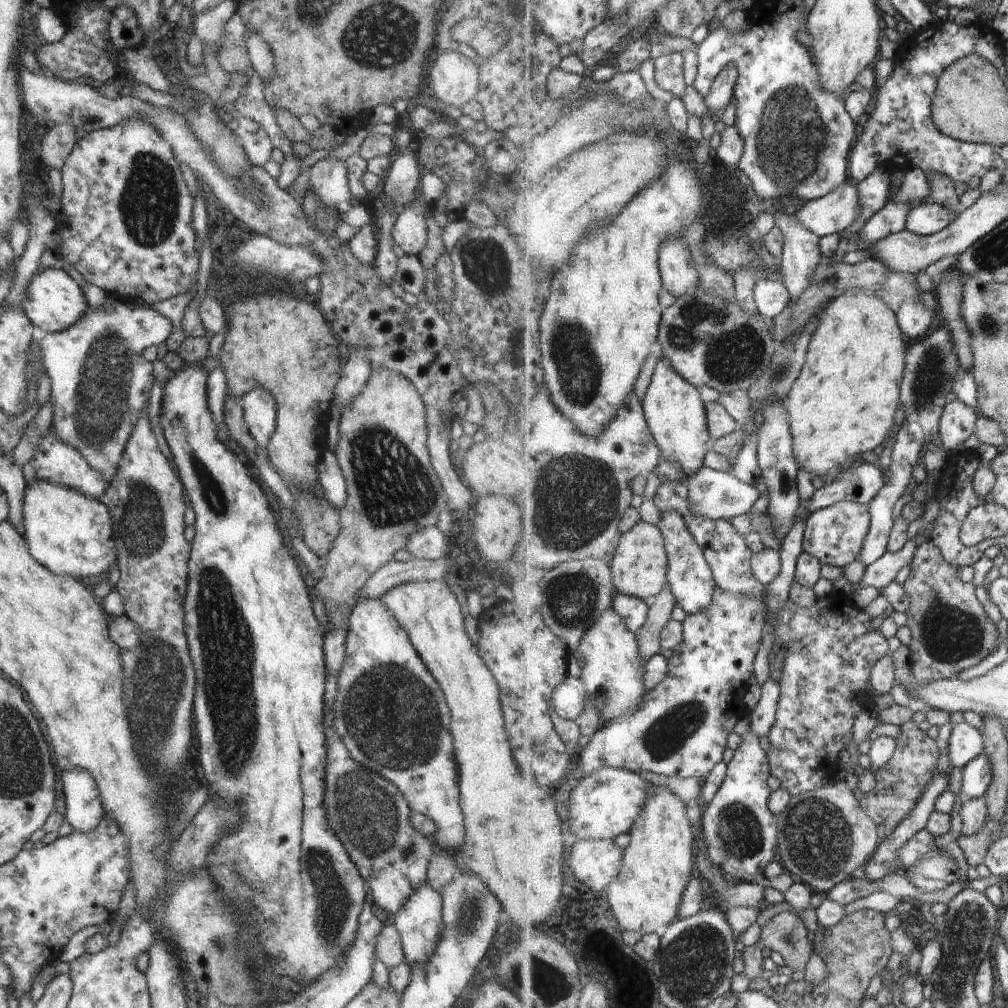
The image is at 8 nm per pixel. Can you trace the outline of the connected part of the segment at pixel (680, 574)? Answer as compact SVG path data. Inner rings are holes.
M668 510L668 512L662 513L662 526L659 526L659 528L663 531L667 540L670 559L668 584L678 598L678 605L687 615L698 614L698 612L706 610L708 606L712 606L712 602L716 602L718 582L714 578L714 570L706 559L704 550L698 545L695 536L689 530L684 516L676 510Z

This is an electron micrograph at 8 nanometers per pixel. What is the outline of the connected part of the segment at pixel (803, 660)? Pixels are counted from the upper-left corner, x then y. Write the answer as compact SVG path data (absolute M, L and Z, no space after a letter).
M833 592L825 599L819 599L818 604L814 608L802 608L798 606L796 602L788 600L788 604L784 606L784 610L779 614L779 624L776 626L776 640L779 640L782 646L786 646L788 651L786 652L785 666L783 670L783 677L779 684L781 687L781 700L778 710L776 725L772 728L769 735L769 741L772 746L768 750L768 754L771 759L772 775L781 781L781 788L786 788L792 792L792 795L802 795L814 790L822 790L827 785L830 785L830 780L834 780L838 777L838 772L834 768L838 768L838 760L840 760L840 754L842 750L849 748L850 744L854 744L855 733L854 728L856 720L858 718L858 712L860 712L860 694L864 688L870 686L870 674L873 674L873 670L876 664L880 662L884 656L891 653L890 644L888 644L888 638L882 634L882 630L874 630L872 628L872 622L874 622L872 616L868 614L868 610L864 608L858 608L856 604L856 598L854 595L846 595L838 592Z

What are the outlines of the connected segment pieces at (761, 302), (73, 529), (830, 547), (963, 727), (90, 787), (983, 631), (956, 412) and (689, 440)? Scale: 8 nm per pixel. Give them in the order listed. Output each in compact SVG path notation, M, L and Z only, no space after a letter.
M762 278L762 280L758 281L755 298L761 314L772 320L781 316L792 302L789 289L780 279Z
M37 479L27 484L21 512L21 535L27 543L27 550L50 573L82 580L102 574L117 565L111 515L97 499Z
M843 501L814 514L807 522L803 548L823 564L844 568L858 560L864 552L873 517L870 506L853 501Z
M967 722L954 725L949 740L949 757L954 767L964 769L985 750L985 736L980 730Z
M80 768L62 772L62 786L66 796L65 820L76 832L96 830L103 818L103 808L94 778Z
M928 540L919 546L912 563L912 576L904 585L912 600L906 612L909 617L907 626L913 631L914 638L914 642L910 644L914 668L912 688L925 686L936 680L956 679L960 672L984 662L990 654L994 654L1000 648L1002 639L998 626L990 620L984 604L976 596L976 586L964 582L960 570L962 567L952 566L952 562L948 562L944 552L940 550L940 546L936 546L934 540Z
M959 399L950 402L944 412L939 432L943 445L952 451L956 450L960 444L976 434L979 418L976 409L968 407Z
M656 346L653 354L659 356L659 364L653 384L643 400L647 420L652 435L663 451L663 457L668 456L670 460L678 462L684 468L684 472L692 477L694 474L700 474L700 470L704 469L704 460L708 452L715 449L709 430L707 405L704 404L698 388L687 382L671 364L671 360L665 358L661 346Z

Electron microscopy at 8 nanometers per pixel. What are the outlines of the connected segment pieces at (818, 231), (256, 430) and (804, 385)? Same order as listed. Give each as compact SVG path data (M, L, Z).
M848 182L827 197L808 202L796 214L804 227L822 238L844 234L859 220L862 210L859 188L856 182Z
M254 389L241 399L242 413L249 434L258 447L267 450L277 424L277 403L263 389Z
M854 288L848 293L840 293L840 296L833 300L826 306L826 309L821 315L821 324L818 331L814 334L814 339L811 343L811 350L807 355L807 364L803 369L803 374L800 376L799 381L791 391L789 400L787 401L787 408L789 413L789 422L791 430L795 439L794 451L798 456L798 461L802 462L801 468L810 470L813 476L820 476L825 480L835 478L852 460L859 456L873 455L873 450L881 446L887 441L889 433L897 424L897 413L902 407L902 389L903 381L907 373L907 357L908 357L908 344L904 340L905 333L900 325L899 316L884 300L881 300L876 293L870 291Z

